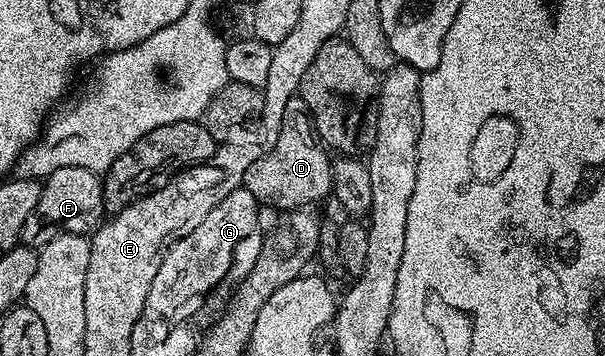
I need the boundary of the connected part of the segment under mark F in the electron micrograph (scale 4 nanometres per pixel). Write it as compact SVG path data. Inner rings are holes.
M59 167L59 171L44 178L39 203L29 214L21 232L21 240L26 245L36 246L64 233L89 235L102 224L105 216L105 186L102 178L87 167Z

